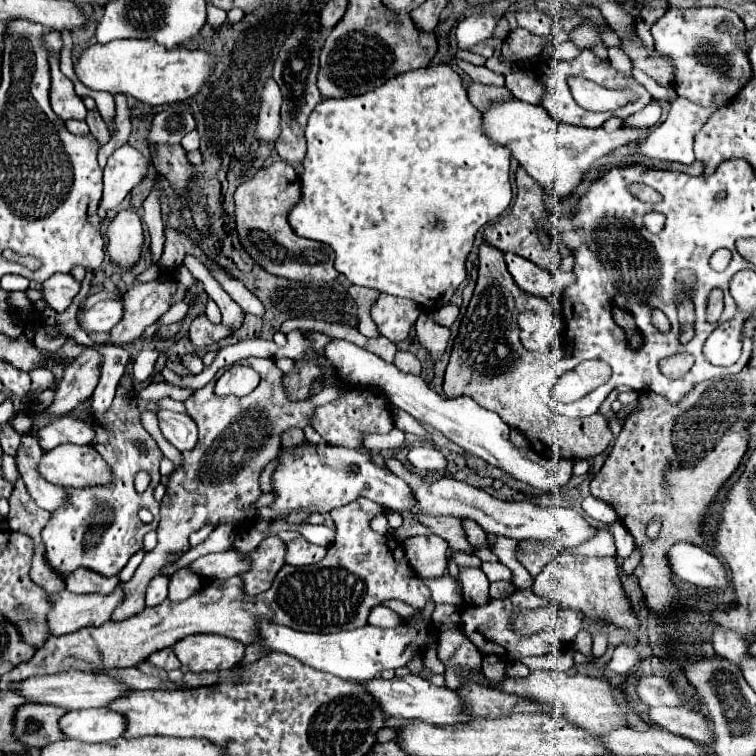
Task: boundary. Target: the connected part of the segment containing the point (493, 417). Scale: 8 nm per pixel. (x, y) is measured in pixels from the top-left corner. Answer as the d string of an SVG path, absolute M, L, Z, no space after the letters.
M332 338L324 346L324 354L334 364L336 374L342 384L374 386L374 390L382 390L382 394L386 394L396 406L400 406L402 410L412 414L418 422L430 424L432 428L440 430L446 438L450 438L454 444L458 444L466 454L478 456L478 458L490 462L492 466L506 470L516 480L522 480L522 482L528 482L530 486L536 486L540 490L552 490L552 492L560 490L570 480L572 466L574 466L572 460L568 460L568 458L548 460L532 450L518 450L508 440L508 432L510 432L508 424L496 412L490 412L490 410L484 410L482 406L478 406L478 402L474 402L472 398L468 398L468 396L446 398L444 394L436 392L426 378L404 374L394 364L384 362L380 356L356 346L354 342L342 340L342 338Z

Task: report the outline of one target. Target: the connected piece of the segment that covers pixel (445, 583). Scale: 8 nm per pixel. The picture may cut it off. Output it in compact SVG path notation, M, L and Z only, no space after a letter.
M448 574L442 578L422 578L422 580L428 584L434 604L460 604L462 598L458 594L458 586Z

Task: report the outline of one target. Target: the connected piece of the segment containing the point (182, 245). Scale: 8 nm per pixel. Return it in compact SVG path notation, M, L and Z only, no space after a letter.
M164 228L164 252L158 260L158 270L172 270L176 266L180 266L184 262L184 258L196 256L206 268L212 268L212 260L202 252L202 248L198 248L190 236L186 236L184 232L176 230L176 228Z

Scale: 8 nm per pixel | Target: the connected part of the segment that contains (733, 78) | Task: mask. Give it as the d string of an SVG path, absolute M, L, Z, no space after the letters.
M668 8L666 14L650 26L656 50L670 60L674 68L674 90L704 108L714 106L714 96L724 94L732 100L746 82L754 78L746 50L746 26L724 8Z

